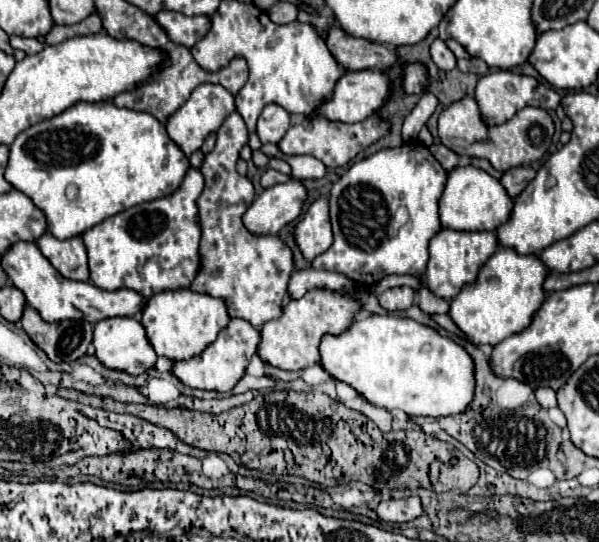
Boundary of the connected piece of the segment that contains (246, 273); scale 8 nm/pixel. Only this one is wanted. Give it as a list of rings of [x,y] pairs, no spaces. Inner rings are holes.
[[[234,111],[216,131],[216,147],[206,155],[200,169],[206,179],[204,191],[198,199],[202,225],[200,253],[204,253],[204,265],[200,267],[200,273],[192,281],[190,289],[208,293],[212,297],[224,297],[232,317],[240,317],[252,327],[260,329],[260,325],[280,315],[280,299],[286,295],[286,285],[294,271],[294,263],[290,247],[286,247],[286,243],[282,243],[276,235],[254,237],[242,225],[242,215],[254,201],[252,183],[236,171],[238,153],[246,141],[246,125]]]

